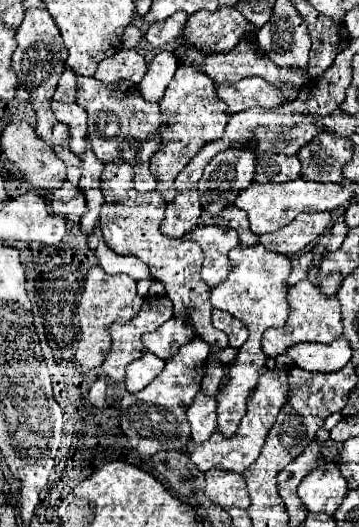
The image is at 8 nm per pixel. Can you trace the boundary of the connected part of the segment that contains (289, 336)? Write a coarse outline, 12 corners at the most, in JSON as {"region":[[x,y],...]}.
{"region":[[307,279],[288,291],[289,319],[261,347],[277,357],[305,341],[341,337],[341,309]]}

